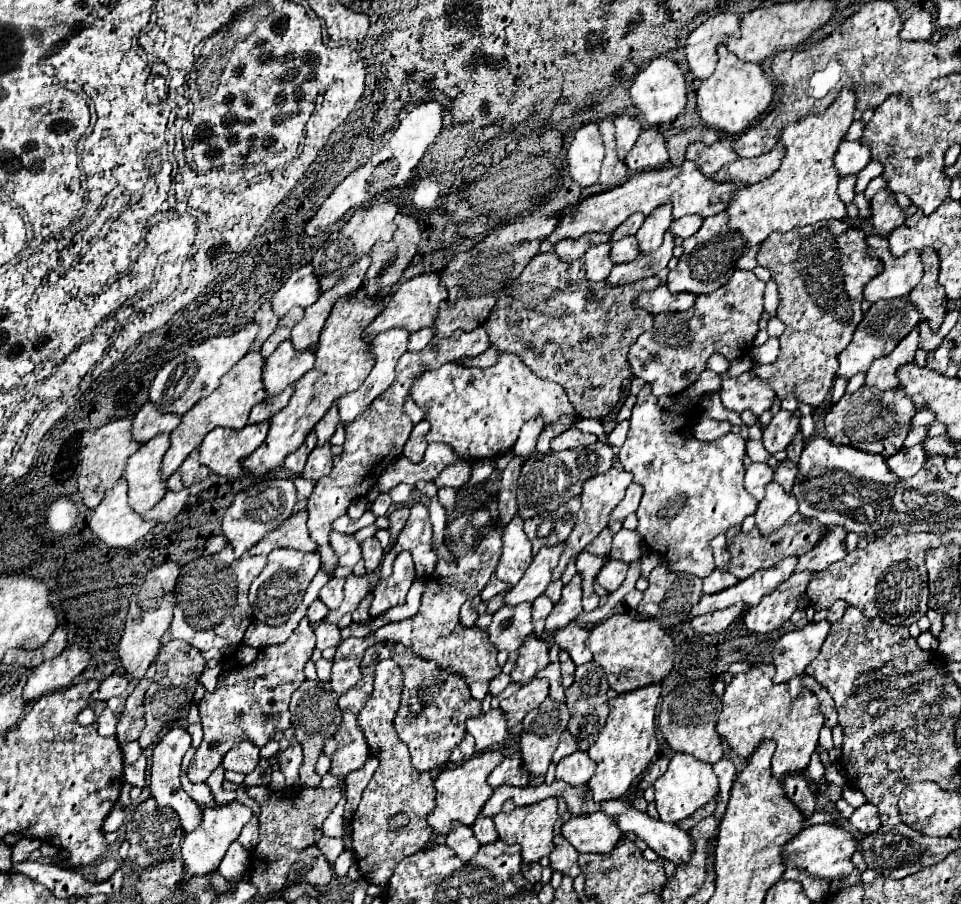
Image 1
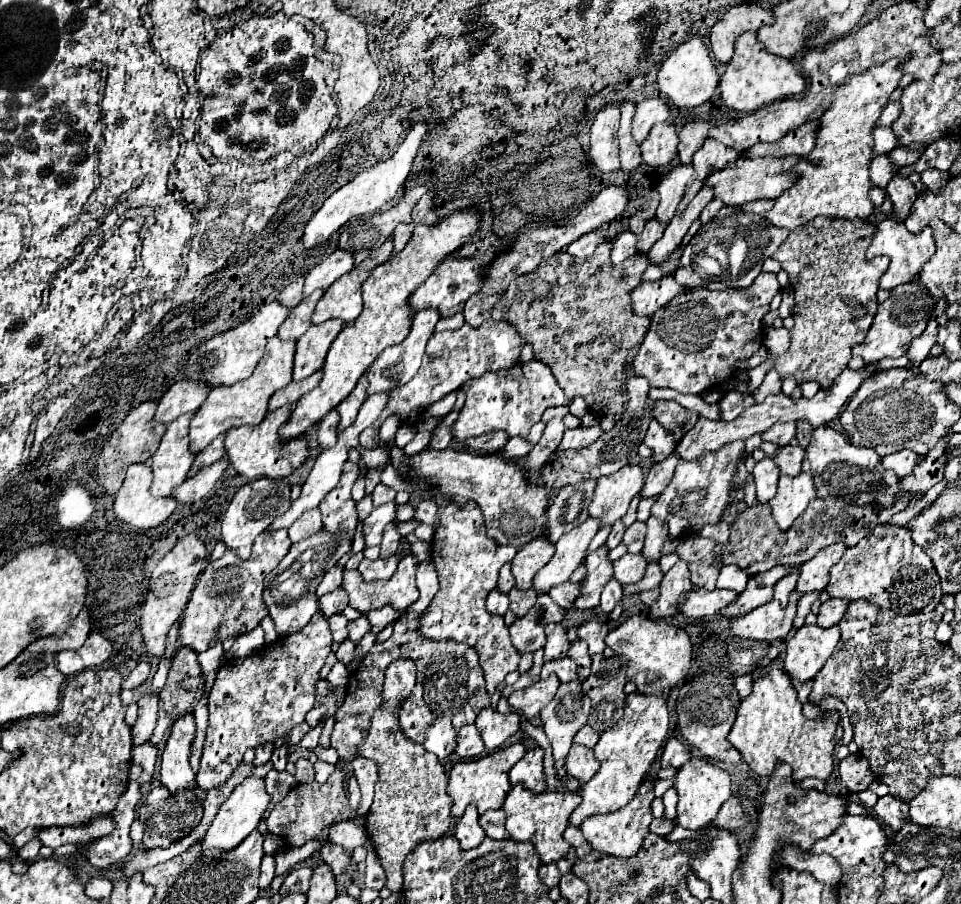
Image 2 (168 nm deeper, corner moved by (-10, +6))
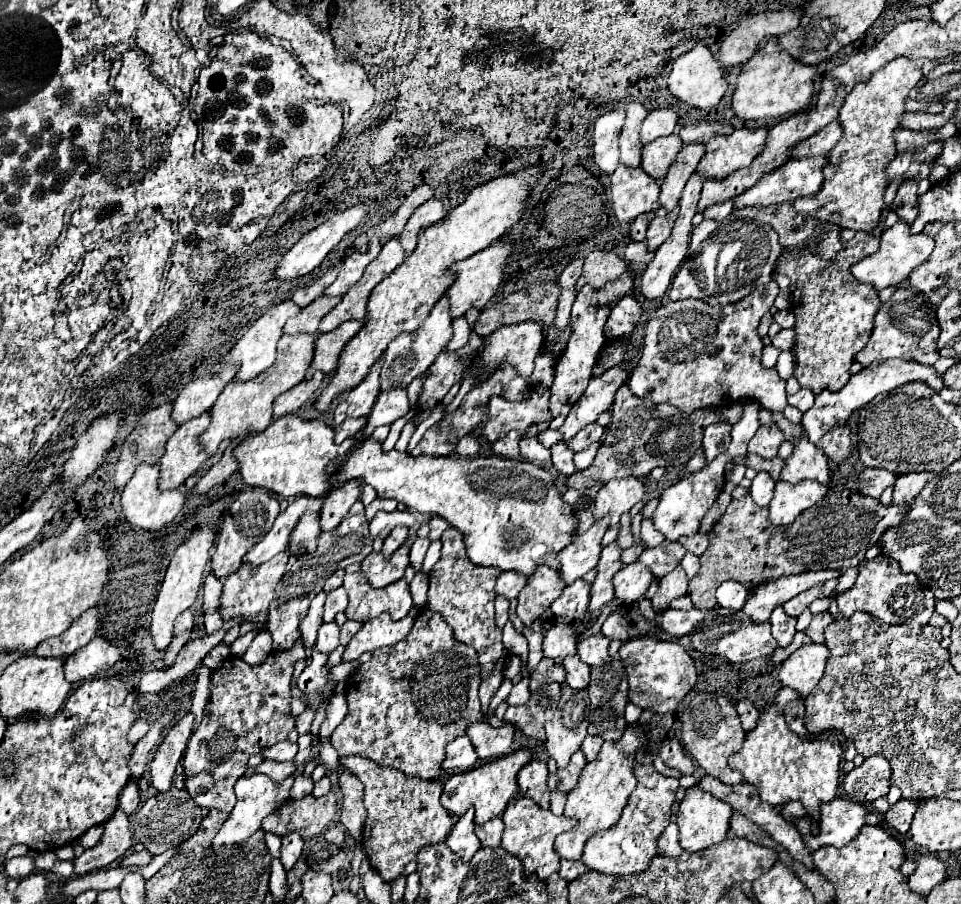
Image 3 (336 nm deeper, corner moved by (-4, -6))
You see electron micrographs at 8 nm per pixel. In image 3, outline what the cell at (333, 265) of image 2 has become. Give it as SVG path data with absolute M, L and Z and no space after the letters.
M374 236L374 238L372 238L372 244L370 244L370 248L368 248L366 252L354 252L354 254L344 262L344 266L342 266L336 282L334 282L332 286L328 286L328 288L324 290L324 294L338 294L338 296L340 296L340 294L348 292L350 286L356 284L356 282L362 278L364 268L380 254L380 250L382 250L380 238Z

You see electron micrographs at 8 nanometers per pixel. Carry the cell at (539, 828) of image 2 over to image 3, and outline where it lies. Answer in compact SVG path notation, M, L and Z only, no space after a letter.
M514 796L508 802L508 806L506 806L504 814L502 814L502 820L504 820L502 848L508 854L514 854L522 862L522 868L524 868L524 874L526 876L536 874L544 882L552 872L558 872L558 868L560 868L560 856L554 852L552 844L554 844L554 838L558 834L562 834L562 832L570 830L572 826L576 826L576 820L574 818L554 816L550 810L540 808L530 798Z

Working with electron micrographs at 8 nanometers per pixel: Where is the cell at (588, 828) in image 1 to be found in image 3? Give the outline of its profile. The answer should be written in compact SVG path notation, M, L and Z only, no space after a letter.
M648 748L638 750L634 774L638 778L638 784L628 798L628 804L622 812L620 822L604 832L594 834L584 848L582 862L590 870L596 870L600 874L626 876L626 874L636 874L646 870L652 858L658 856L658 836L670 824L670 806L678 790L678 778L662 776L660 772L656 772L656 768L652 766L652 754L648 752Z

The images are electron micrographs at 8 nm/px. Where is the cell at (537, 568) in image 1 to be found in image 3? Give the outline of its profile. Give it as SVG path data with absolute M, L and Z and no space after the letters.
M608 518L594 522L594 526L588 532L580 534L572 544L568 544L558 554L558 560L562 562L560 578L566 584L572 584L574 580L582 578L596 566L602 552L602 536L606 534L608 526L610 526Z

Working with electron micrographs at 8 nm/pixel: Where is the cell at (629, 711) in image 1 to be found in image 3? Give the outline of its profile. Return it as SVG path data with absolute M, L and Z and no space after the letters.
M626 728L624 736L618 742L604 742L596 760L592 760L584 766L580 780L578 780L576 788L568 794L568 802L564 808L564 816L576 818L578 824L574 828L570 828L568 832L560 834L554 842L554 850L560 858L580 860L588 838L600 830L612 828L620 820L620 814L628 802L628 796L632 794L632 790L636 786L634 754L646 742L648 740L644 734L636 734L632 728Z

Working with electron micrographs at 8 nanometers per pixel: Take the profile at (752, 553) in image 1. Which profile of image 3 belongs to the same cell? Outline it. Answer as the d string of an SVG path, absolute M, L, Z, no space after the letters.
M842 488L830 492L812 510L806 510L796 518L792 526L772 526L768 522L768 508L760 508L744 494L732 500L724 516L708 532L708 550L700 556L700 574L688 584L688 594L674 599L670 608L710 610L716 606L716 588L726 580L736 580L750 590L780 576L800 574L808 570L846 570L858 566L864 554L874 546L886 528L898 526L904 514L900 506L882 506L880 500L862 496L854 488Z

